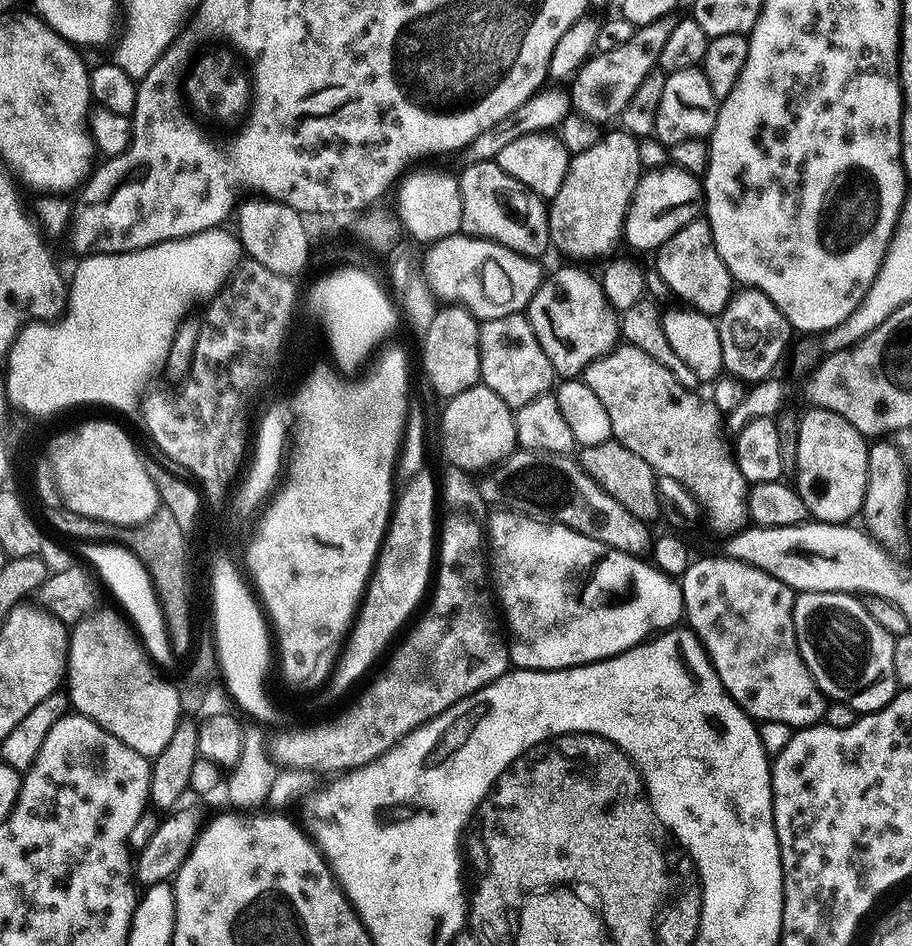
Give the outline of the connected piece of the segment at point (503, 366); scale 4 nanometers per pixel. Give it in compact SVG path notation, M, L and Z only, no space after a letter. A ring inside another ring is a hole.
M527 315L493 316L496 316L493 320L480 324L480 380L487 388L494 390L502 402L515 410L526 406L526 402L534 398L551 393L557 375L550 358L546 358L546 350L542 350Z

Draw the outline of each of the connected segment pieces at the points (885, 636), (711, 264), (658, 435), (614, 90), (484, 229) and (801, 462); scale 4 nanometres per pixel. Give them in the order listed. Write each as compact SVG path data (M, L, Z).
M801 591L792 613L798 650L829 701L848 700L853 713L863 714L876 711L896 696L894 637L870 616L859 595Z
M685 219L684 225L668 239L665 244L655 253L656 272L664 279L665 284L678 296L681 296L683 303L687 307L695 308L697 312L704 312L710 317L716 318L724 311L734 293L734 277L729 272L726 262L718 254L714 244L712 231L708 225L707 219L692 220Z
M621 343L604 356L599 356L589 364L582 373L584 383L598 394L602 406L606 406L606 414L610 414L612 439L634 450L638 458L642 458L660 476L674 478L677 483L692 493L699 504L702 516L716 532L735 534L749 523L748 489L750 487L742 470L736 465L733 445L724 437L726 420L712 398L703 400L696 392L691 392L684 385L685 381L676 376L646 352L633 344Z
M667 14L649 24L641 23L636 28L637 32L625 44L620 44L609 52L597 51L589 55L571 79L571 107L590 120L615 121L628 105L641 78L653 71L654 65L659 63L662 46L666 46L666 38L670 38L670 30L674 30L676 22L675 15Z
M477 158L473 164L464 168L464 173L459 173L460 193L462 194L462 225L463 231L469 236L482 236L485 240L493 240L510 250L523 256L540 258L544 251L549 251L548 238L548 204L537 192L532 192L518 178L511 176L496 164L492 158Z
M812 406L808 413L799 417L797 466L794 471L794 486L808 507L813 521L826 524L843 524L851 516L859 517L864 506L866 478L868 477L868 445L866 437L851 425L846 418L830 409Z

